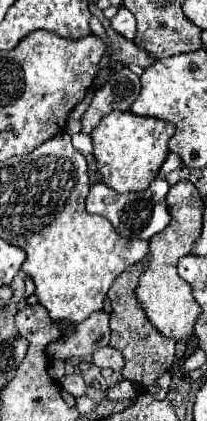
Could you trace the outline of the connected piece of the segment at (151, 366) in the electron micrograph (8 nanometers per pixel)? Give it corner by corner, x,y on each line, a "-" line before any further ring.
143,258
141,262
129,266
123,274
119,274
119,278
115,278
113,286
109,288
109,298
113,304
113,312
111,312
111,344
115,350
119,350
125,358
125,366
121,370
123,378
131,380
133,384
139,386
151,386
155,384
155,380
165,374
169,370
169,366
173,364
175,358
175,340
163,336
147,318
143,306
139,304
137,296
135,296
135,286
137,280
141,276
141,272
147,268
149,258

